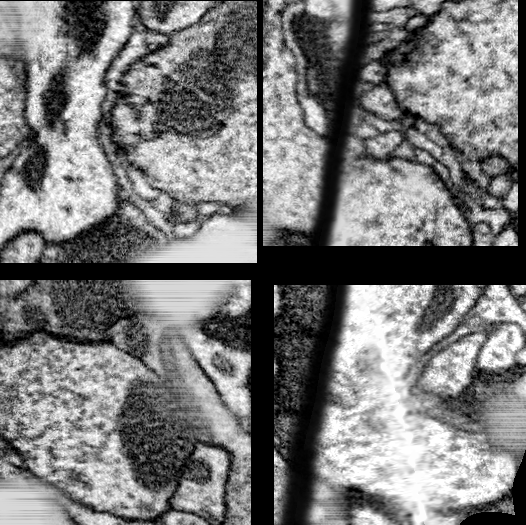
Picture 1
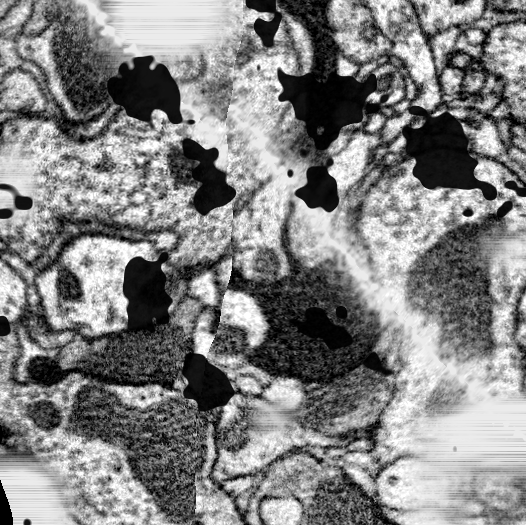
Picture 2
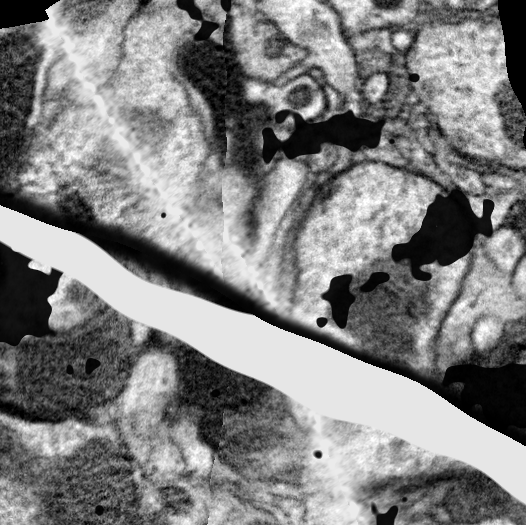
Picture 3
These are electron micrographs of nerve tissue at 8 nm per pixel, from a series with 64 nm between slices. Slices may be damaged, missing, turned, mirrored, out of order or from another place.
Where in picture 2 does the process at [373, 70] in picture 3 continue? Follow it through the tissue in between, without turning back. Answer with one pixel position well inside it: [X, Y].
[459, 60]

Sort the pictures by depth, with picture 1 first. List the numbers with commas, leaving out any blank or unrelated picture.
1, 3, 2

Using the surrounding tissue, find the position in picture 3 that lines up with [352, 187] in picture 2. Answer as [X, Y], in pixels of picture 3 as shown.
[289, 206]

